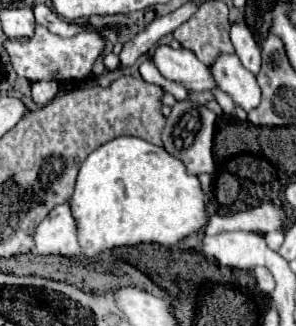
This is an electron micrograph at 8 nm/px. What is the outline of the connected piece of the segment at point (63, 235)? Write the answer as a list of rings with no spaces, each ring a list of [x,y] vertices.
[[[69,205],[55,207],[55,211],[51,211],[51,215],[39,223],[35,231],[35,253],[61,257],[81,255],[75,235],[75,219],[71,219]]]

